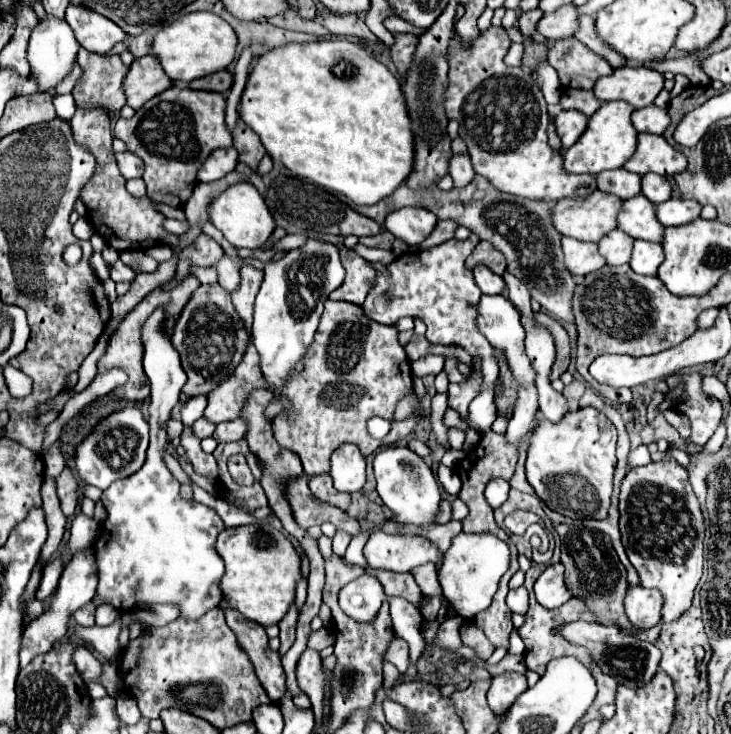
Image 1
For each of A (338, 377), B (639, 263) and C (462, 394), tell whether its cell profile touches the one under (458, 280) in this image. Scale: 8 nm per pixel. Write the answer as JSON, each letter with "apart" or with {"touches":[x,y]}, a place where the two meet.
{"A":{"touches":[374,320]},"B":"apart","C":{"touches":[476,395]}}

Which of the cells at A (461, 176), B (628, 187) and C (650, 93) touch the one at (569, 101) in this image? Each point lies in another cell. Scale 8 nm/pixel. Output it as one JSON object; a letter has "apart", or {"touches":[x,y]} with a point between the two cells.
{"A":"apart","B":"apart","C":{"touches":[596,96]}}

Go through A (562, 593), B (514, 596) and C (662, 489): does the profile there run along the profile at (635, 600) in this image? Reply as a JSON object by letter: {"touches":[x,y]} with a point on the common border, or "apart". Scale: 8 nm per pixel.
{"A":"apart","B":"apart","C":{"touches":[661,596]}}

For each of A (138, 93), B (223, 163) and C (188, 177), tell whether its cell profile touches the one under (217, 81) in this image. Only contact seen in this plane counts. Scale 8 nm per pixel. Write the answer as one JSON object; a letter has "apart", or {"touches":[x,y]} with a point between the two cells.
{"A":"apart","B":"apart","C":{"touches":[205,90]}}

